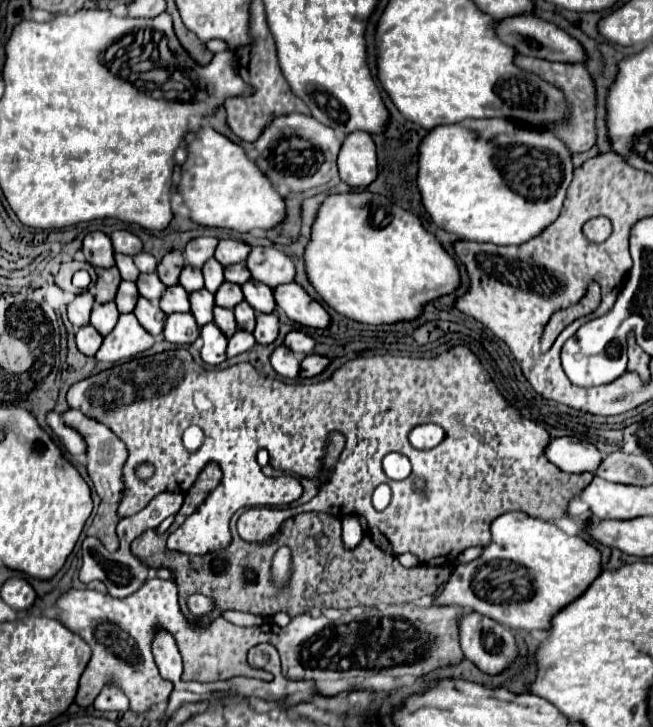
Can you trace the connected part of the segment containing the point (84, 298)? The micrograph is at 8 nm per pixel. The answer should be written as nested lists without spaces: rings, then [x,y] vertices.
[[[93,288],[77,294],[77,298],[67,306],[67,312],[69,312],[69,322],[75,326],[75,328],[81,328],[81,326],[87,326],[89,324],[89,314],[91,314],[91,308],[93,308]]]

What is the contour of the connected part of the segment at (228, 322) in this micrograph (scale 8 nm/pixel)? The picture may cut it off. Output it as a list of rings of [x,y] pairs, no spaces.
[[[215,306],[215,310],[213,310],[213,316],[215,316],[215,324],[219,326],[219,330],[229,338],[229,336],[233,336],[235,332],[237,332],[237,328],[235,328],[235,316],[233,316],[233,310],[225,310],[225,308],[219,308],[219,306]]]

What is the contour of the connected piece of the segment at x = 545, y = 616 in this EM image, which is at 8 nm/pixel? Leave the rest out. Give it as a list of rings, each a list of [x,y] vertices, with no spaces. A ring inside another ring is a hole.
[[[507,512],[495,518],[491,522],[489,532],[491,532],[491,542],[481,548],[483,550],[481,556],[473,562],[455,568],[451,580],[447,582],[443,592],[435,598],[435,604],[469,608],[511,628],[547,630],[551,616],[569,602],[573,602],[573,598],[583,594],[583,590],[587,590],[593,578],[597,578],[601,572],[599,568],[601,554],[591,544],[587,544],[579,536],[567,536],[555,524],[531,518],[525,512]]]

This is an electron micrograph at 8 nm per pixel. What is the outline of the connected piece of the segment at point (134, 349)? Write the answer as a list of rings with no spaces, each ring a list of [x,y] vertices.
[[[121,314],[117,326],[105,336],[97,360],[112,364],[123,364],[140,356],[153,346],[155,338],[139,324],[135,314]]]

